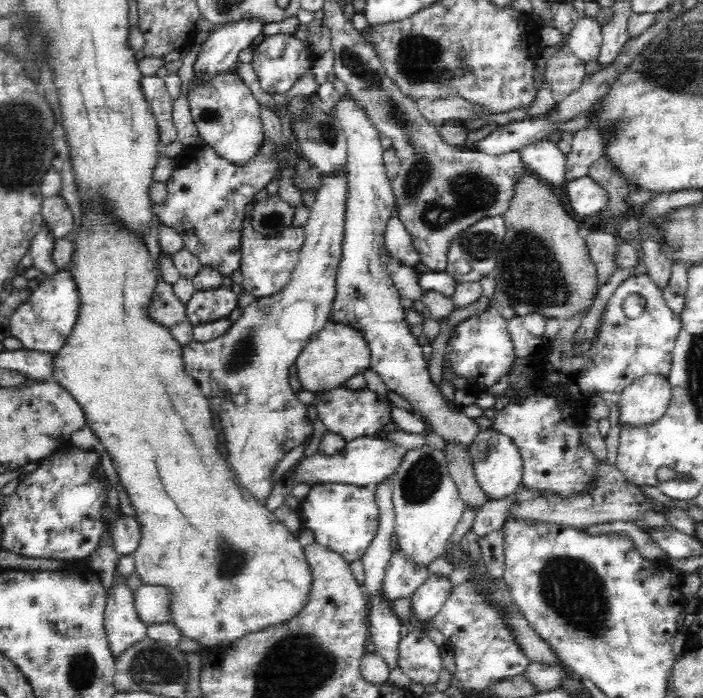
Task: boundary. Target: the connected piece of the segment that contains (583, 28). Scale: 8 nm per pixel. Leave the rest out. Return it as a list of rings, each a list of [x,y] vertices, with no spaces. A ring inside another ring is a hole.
[[[596,17],[580,18],[568,37],[568,49],[584,64],[598,59],[603,44],[601,30]]]

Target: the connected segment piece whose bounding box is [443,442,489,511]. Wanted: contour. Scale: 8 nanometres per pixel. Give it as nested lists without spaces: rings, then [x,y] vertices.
[[[446,442],[446,448],[444,448],[443,452],[447,456],[447,467],[450,471],[451,479],[455,482],[460,498],[464,501],[466,508],[472,508],[476,511],[478,508],[482,508],[482,505],[489,498],[479,487],[469,453],[449,445],[448,442]]]

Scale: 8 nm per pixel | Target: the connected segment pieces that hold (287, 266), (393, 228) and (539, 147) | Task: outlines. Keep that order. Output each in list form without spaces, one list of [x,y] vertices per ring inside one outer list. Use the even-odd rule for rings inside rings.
[[[243,218],[242,258],[239,269],[244,277],[242,284],[246,292],[250,292],[255,298],[264,298],[282,290],[288,284],[292,271],[298,264],[305,230],[303,227],[291,225],[285,232],[265,237],[252,229],[249,222],[249,218]]]
[[[393,214],[387,222],[385,230],[385,247],[387,253],[398,258],[404,266],[413,268],[420,264],[420,253],[412,244],[410,233],[405,229],[404,223]]]
[[[549,139],[528,144],[518,150],[523,164],[531,172],[553,185],[565,185],[566,158],[557,143]]]

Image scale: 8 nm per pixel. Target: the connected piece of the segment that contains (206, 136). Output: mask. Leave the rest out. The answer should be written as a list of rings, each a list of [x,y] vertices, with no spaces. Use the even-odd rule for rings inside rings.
[[[231,71],[215,75],[196,75],[191,78],[188,95],[189,108],[197,130],[204,141],[220,158],[232,163],[246,163],[257,152],[264,138],[261,106],[240,76]]]

